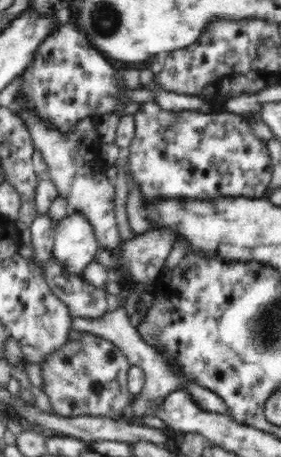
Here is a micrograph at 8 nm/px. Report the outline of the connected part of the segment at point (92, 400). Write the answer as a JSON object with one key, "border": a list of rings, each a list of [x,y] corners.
{"border":[[[85,333],[79,342],[70,340],[58,355],[43,363],[44,391],[54,413],[60,417],[107,415],[120,419],[124,407],[136,399],[127,386],[128,367],[128,360],[112,343]]]}

